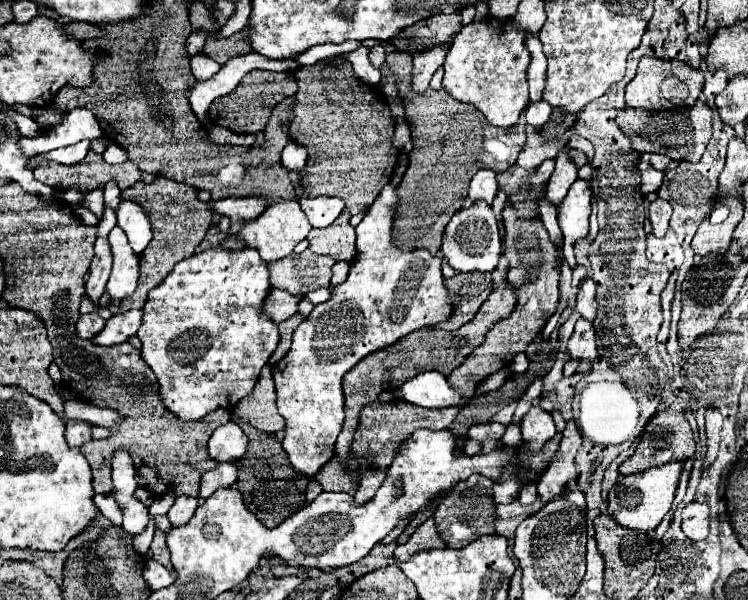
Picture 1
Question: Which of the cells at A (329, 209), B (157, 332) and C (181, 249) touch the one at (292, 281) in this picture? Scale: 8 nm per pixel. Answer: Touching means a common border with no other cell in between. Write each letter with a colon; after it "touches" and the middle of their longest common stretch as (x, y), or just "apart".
A: apart
B: touches (268, 275)
C: apart

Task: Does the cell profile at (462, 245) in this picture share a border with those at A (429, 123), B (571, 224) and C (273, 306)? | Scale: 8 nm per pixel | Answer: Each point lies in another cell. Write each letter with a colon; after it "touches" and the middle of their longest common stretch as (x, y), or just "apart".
A: touches (447, 224)
B: apart
C: apart

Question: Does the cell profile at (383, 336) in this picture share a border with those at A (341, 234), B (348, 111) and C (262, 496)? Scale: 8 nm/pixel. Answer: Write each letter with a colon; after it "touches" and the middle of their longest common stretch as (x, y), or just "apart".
A: touches (354, 244)
B: touches (379, 192)
C: touches (291, 464)

